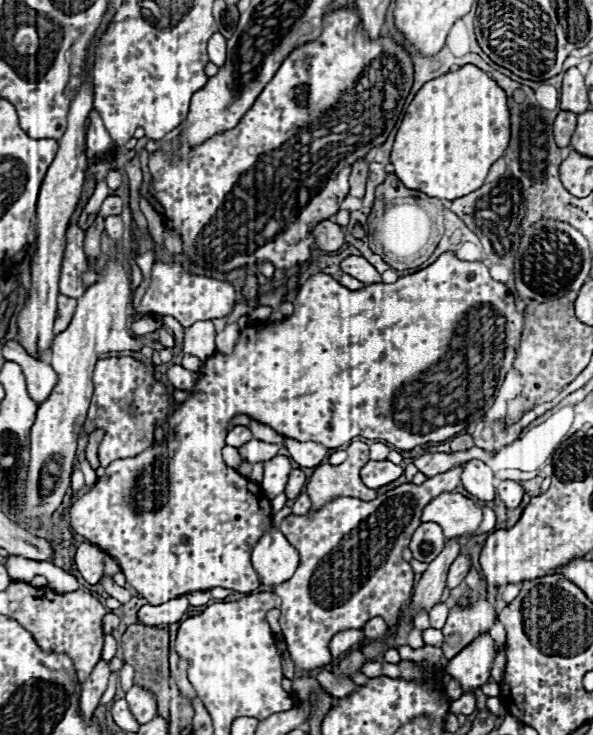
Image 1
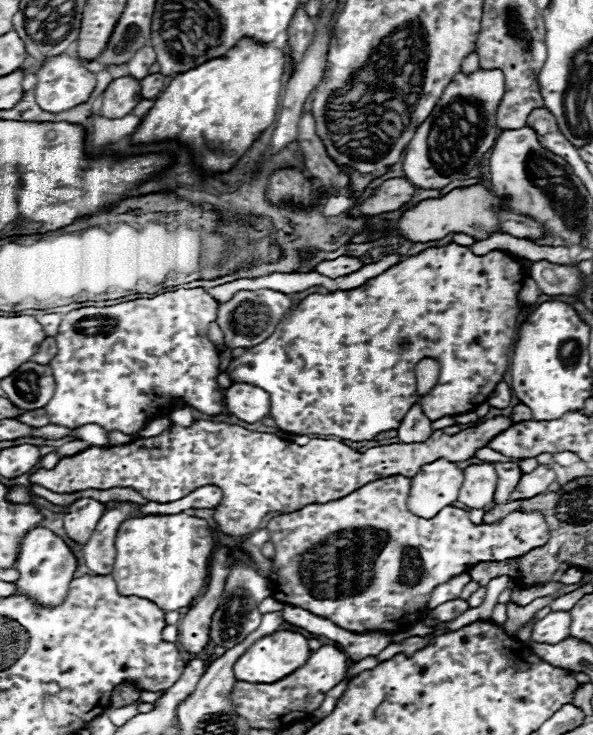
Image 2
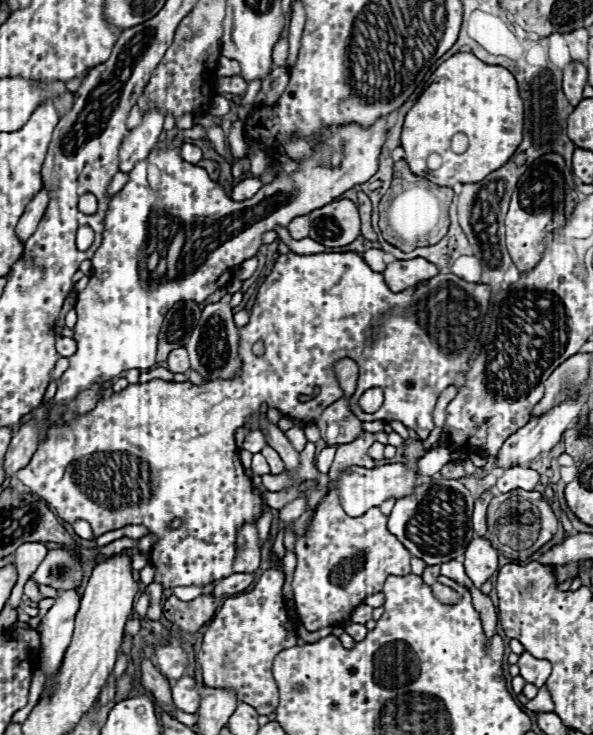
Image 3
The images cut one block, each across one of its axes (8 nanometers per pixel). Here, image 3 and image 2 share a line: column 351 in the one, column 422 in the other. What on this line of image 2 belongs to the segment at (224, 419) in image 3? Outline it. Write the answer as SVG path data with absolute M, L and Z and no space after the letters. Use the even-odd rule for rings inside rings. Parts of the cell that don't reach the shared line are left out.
M448 244L442 248L428 248L420 254L408 256L402 262L394 264L386 272L378 274L376 278L370 278L366 284L352 288L352 290L336 290L330 294L310 294L306 296L288 316L286 322L280 330L276 330L270 338L260 342L258 346L246 348L238 358L232 360L228 366L228 374L232 382L246 382L252 386L260 386L270 394L270 418L276 422L276 426L282 432L288 434L308 434L308 436L332 436L340 440L350 440L350 442L360 442L360 440L372 440L376 434L386 432L386 430L396 430L410 410L412 404L420 402L424 414L430 420L438 420L442 416L456 416L464 412L472 412L478 404L486 402L488 396L494 392L496 384L502 380L502 374L506 372L508 366L508 354L510 346L514 340L514 334L518 330L520 318L518 318L518 302L516 294L522 288L524 282L524 272L520 260L510 254L508 250L492 250L486 256L476 256L470 252L468 246L458 246L458 244ZM422 358L438 358L440 360L440 378L438 384L426 394L418 396L416 392L416 380L414 380L414 366Z

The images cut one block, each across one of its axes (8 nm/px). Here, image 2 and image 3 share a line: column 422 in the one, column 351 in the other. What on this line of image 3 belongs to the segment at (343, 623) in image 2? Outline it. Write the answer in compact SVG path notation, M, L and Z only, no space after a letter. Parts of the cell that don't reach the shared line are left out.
M336 492L316 508L306 536L296 538L298 566L292 580L294 602L306 630L314 632L328 624L342 624L368 594L380 592L386 576L410 574L410 552L386 528L388 516L378 506L360 518L350 518L342 510Z

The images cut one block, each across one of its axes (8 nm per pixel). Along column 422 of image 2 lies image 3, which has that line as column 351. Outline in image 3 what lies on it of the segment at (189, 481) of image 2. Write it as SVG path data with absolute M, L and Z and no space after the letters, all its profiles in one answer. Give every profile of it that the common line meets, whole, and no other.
M362 432L354 442L348 444L338 444L336 446L336 458L332 462L332 468L328 472L328 476L332 480L340 478L342 470L348 466L366 466L366 468L374 468L378 466L376 460L372 460L366 452L368 448L376 442L376 436L370 432Z

